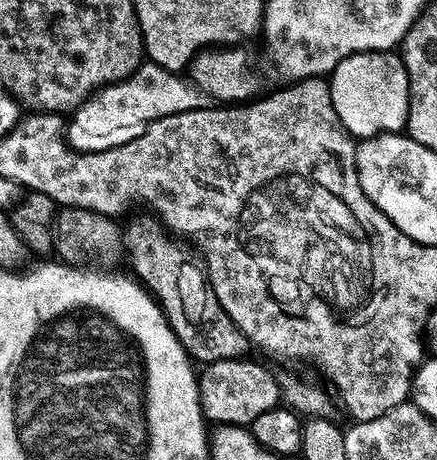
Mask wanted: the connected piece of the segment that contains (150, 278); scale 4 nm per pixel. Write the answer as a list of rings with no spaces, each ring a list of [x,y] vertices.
[[[144,215],[143,217],[137,216],[127,226],[124,225],[122,233],[124,249],[126,255],[129,258],[131,256],[131,266],[135,269],[134,277],[154,295],[159,305],[162,306],[167,316],[167,323],[173,328],[185,352],[199,364],[244,357],[248,353],[246,350],[249,350],[248,340],[241,332],[241,328],[233,324],[225,308],[221,308],[221,300],[217,300],[217,292],[213,292],[211,279],[207,276],[202,257],[190,245],[171,237],[163,224],[152,215]]]

